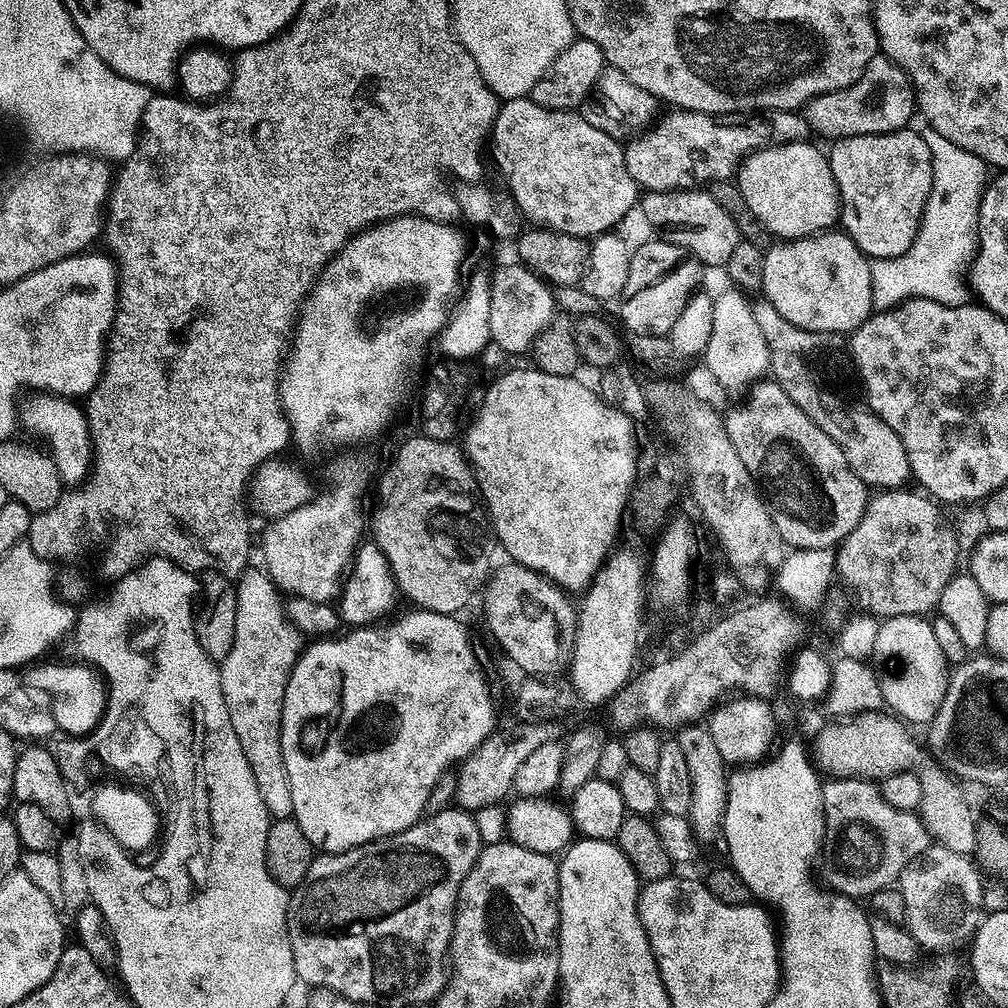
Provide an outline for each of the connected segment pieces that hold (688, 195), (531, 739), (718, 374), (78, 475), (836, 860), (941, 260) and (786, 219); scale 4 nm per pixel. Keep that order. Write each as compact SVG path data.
M708 190L645 191L639 205L646 212L647 221L659 239L684 248L709 269L723 269L734 246L738 246L742 232L736 229L735 218L710 193L704 191Z
M548 722L541 724L513 723L509 732L493 731L492 735L476 747L470 755L459 765L460 772L456 776L455 803L465 810L485 808L491 804L500 804L507 792L513 791L516 783L516 772L538 750L538 746L553 743L553 725Z
M728 286L725 292L715 293L714 296L714 326L710 329L710 342L706 346L702 357L703 363L708 363L708 372L715 380L726 388L747 389L756 383L769 371L768 351L766 350L766 338L762 338L762 330L758 327L752 313L752 305L749 297L741 289Z
M55 394L25 395L18 404L18 424L21 429L33 432L40 440L45 440L47 451L65 485L75 486L88 477L92 466L92 435L88 429L85 409L80 408L75 399Z
M829 779L822 787L824 803L824 846L822 864L828 867L828 880L833 892L853 898L870 898L884 888L893 887L900 875L914 858L918 858L930 846L926 826L916 812L894 810L886 798L882 798L879 787L871 780Z
M924 126L919 129L920 137L930 146L932 155L932 185L930 198L926 198L924 213L920 219L920 229L906 254L898 258L882 258L872 260L870 282L872 283L872 303L877 309L894 308L906 300L933 300L939 304L967 304L970 300L970 284L966 273L972 267L972 259L976 257L976 249L980 247L978 234L978 218L980 217L980 203L984 197L984 190L989 183L989 165L982 158L970 154L970 150L962 150L954 146L942 134L933 128Z
M812 142L773 143L756 149L740 161L734 184L740 187L740 196L745 206L756 215L757 222L766 231L773 232L776 238L800 240L803 236L815 236L817 232L829 231L840 219L840 191L834 182L830 162L827 155L819 152Z

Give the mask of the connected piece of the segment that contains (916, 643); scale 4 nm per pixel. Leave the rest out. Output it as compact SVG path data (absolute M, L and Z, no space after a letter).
M890 616L881 623L878 630L878 642L874 642L876 651L875 659L896 660L896 664L889 666L885 672L879 673L884 703L900 720L909 725L921 724L927 726L932 723L932 719L938 714L942 706L942 698L946 698L948 689L948 678L950 675L950 665L948 659L942 654L938 641L934 639L934 630L931 623L924 616Z

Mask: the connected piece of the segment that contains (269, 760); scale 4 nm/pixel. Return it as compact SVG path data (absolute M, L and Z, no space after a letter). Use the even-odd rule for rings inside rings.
M263 567L245 568L235 581L235 586L234 646L230 646L230 654L226 654L226 658L218 664L222 678L222 694L226 698L226 710L230 712L234 734L238 734L238 742L242 742L242 754L246 754L246 762L250 762L254 782L258 782L258 794L262 794L262 802L266 802L269 817L272 820L287 820L292 816L294 801L290 795L290 778L286 778L286 766L280 745L280 723L288 679L292 677L292 668L302 651L302 633L292 624L280 589Z

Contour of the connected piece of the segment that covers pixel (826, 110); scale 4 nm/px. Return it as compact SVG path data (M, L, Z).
M878 54L870 62L870 66L866 66L858 82L842 90L814 97L804 105L802 115L815 135L817 132L818 135L825 136L825 141L831 142L847 136L898 132L913 123L912 112L914 116L916 111L916 94L908 75L887 56Z

